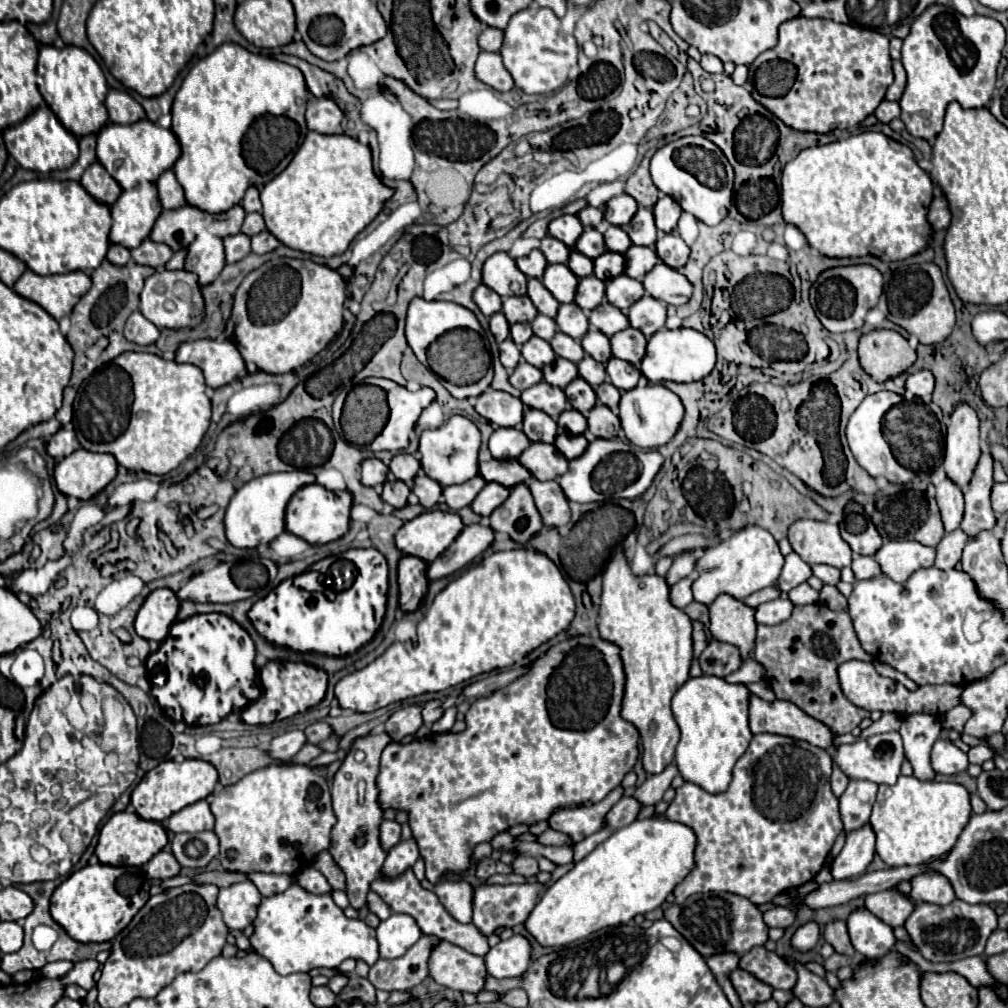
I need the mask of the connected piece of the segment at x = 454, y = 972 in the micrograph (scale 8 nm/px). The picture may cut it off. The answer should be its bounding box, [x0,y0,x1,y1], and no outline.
[429,940,485,994]

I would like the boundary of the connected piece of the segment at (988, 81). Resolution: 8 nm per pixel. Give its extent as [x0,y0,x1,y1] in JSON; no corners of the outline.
[899,4,1005,140]

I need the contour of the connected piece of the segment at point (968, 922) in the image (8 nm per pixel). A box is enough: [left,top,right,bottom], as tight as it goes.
[905,900,997,962]

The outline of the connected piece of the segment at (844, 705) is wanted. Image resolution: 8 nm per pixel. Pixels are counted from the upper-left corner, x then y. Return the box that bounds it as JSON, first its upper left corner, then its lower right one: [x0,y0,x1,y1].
[755,602,873,734]

